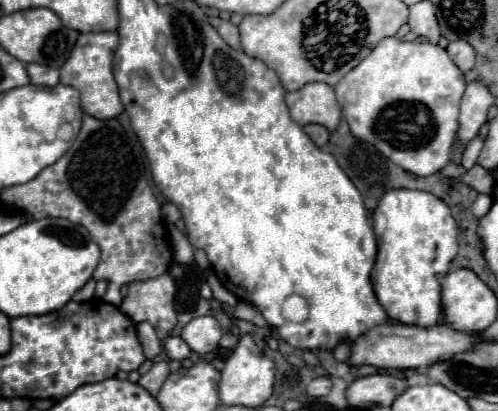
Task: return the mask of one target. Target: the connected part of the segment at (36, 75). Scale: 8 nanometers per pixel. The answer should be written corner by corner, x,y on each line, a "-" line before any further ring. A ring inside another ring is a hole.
28,64
26,66
30,82
34,86
56,86
58,84
58,70
50,66
40,66
40,64

